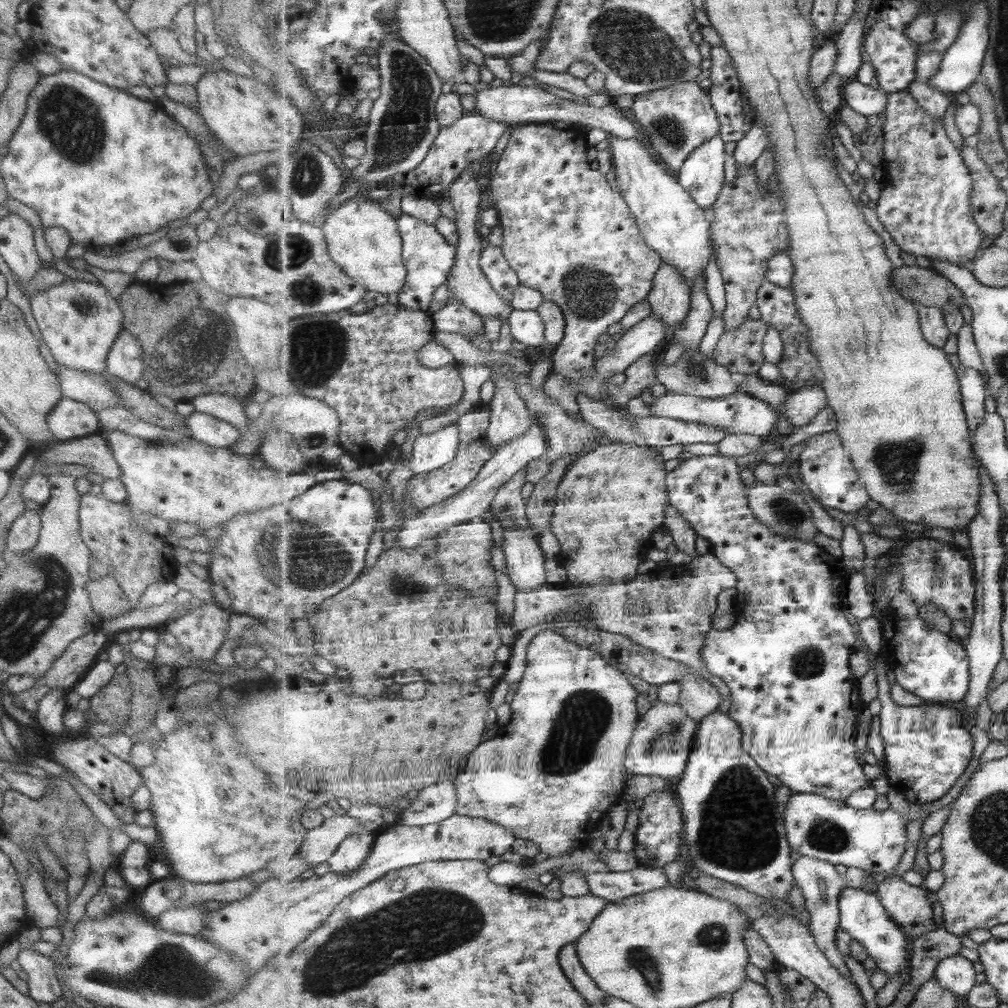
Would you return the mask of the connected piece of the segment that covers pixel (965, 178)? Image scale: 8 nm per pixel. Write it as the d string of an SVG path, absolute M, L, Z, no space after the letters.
M908 89L889 93L884 132L885 175L881 181L880 199L876 203L878 220L892 240L909 259L912 254L929 260L944 260L957 266L970 268L983 250L983 231L973 216L971 195L974 178L962 152L947 136L943 121L929 114Z

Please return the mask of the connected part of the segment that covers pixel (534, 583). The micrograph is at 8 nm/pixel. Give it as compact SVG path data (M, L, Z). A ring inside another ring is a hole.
M521 527L504 530L504 551L507 575L518 591L534 591L547 582L545 554L537 538Z

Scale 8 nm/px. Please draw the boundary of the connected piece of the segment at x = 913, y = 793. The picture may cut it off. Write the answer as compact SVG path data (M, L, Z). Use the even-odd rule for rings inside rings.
M884 654L876 655L876 672L879 683L879 697L883 703L881 714L880 734L884 744L884 772L891 785L891 788L904 794L910 802L927 804L941 800L956 785L956 782L963 776L973 756L973 746L975 746L975 730L969 730L966 725L966 715L949 707L941 707L939 704L930 706L899 706L893 702L891 692L889 692L887 682L887 672L892 670Z

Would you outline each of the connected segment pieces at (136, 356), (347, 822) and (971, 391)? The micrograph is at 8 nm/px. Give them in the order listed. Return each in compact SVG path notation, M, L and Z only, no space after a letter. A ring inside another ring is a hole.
M122 328L108 350L106 371L119 381L135 386L135 382L142 376L142 370L141 345L131 333Z
M335 815L321 826L308 830L305 841L298 848L298 855L315 867L328 861L337 852L342 840L359 829L365 828L357 819L347 815Z
M959 363L957 370L962 386L963 407L969 419L971 433L975 435L985 419L985 395L989 392L978 370L967 368L962 363Z

